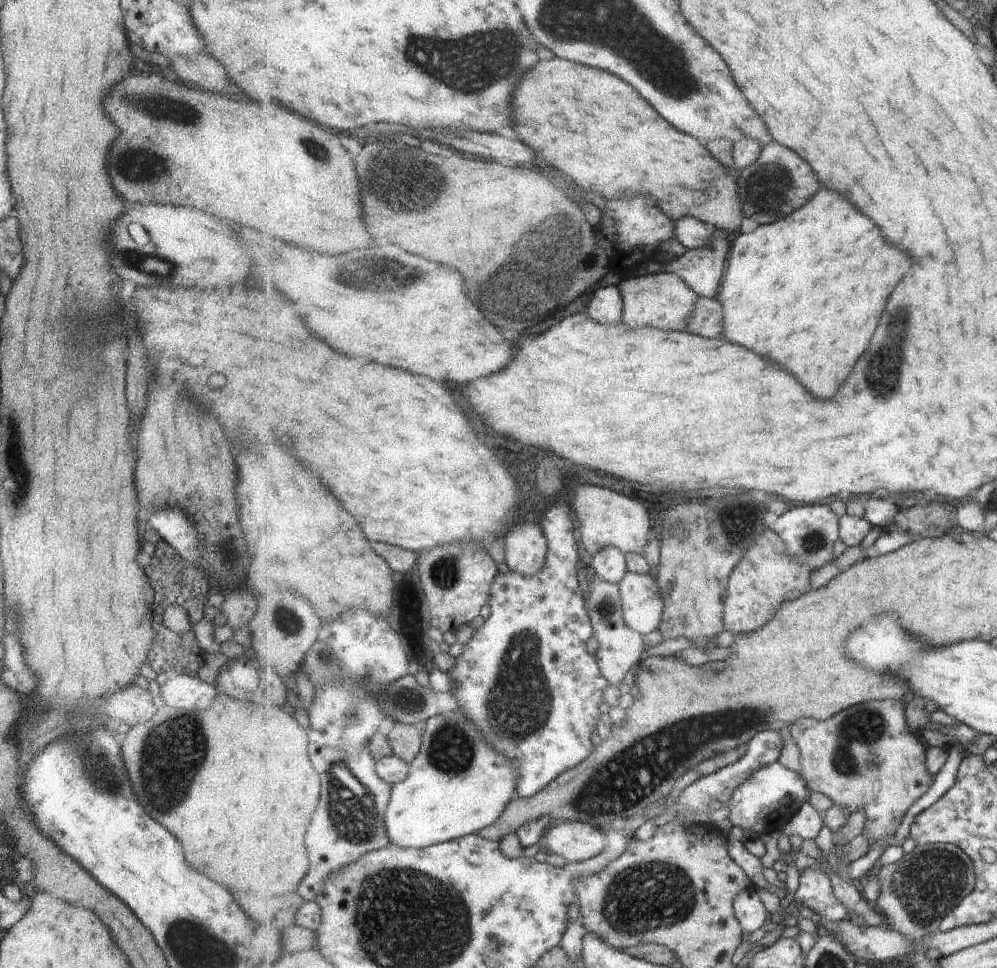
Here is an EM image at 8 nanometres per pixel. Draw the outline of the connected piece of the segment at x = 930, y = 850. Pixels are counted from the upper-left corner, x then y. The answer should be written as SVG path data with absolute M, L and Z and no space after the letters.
M935 843L935 844L924 844L916 845L910 853L905 853L903 856L896 862L891 863L890 865L883 865L879 867L878 870L878 879L882 884L882 891L879 900L875 903L875 906L879 909L879 912L883 914L888 920L888 923L894 931L903 933L903 936L906 936L912 943L923 943L924 939L928 936L934 934L934 929L936 929L940 922L955 910L969 894L973 892L973 889L976 887L976 870L974 868L974 860L965 852L960 846L949 843Z

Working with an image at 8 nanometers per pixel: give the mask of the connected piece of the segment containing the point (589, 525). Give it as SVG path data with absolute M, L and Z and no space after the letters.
M577 484L567 486L570 506L577 521L577 530L581 536L582 546L585 550L595 556L600 550L608 546L616 546L621 552L639 553L647 555L651 560L657 559L657 552L649 543L649 532L651 532L651 518L645 510L645 506L625 494L620 494L591 484Z

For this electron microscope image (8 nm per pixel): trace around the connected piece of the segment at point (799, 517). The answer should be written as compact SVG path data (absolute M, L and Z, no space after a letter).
M812 504L805 506L791 505L784 515L779 516L771 528L781 535L781 538L788 544L792 555L804 565L813 570L819 570L833 561L838 554L833 549L835 542L840 539L840 516L835 514L828 504Z

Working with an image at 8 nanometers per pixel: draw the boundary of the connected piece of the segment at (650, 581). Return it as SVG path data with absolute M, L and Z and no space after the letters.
M631 570L619 584L624 621L643 636L655 632L662 623L665 603L658 584L659 578Z

